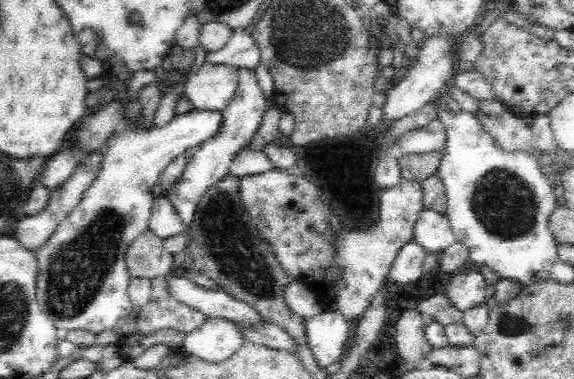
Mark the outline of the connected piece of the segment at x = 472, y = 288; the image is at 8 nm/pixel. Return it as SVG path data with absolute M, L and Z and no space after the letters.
M468 271L468 273L456 273L448 285L446 285L446 295L450 303L460 309L468 311L474 309L482 303L486 303L486 279L478 271Z

